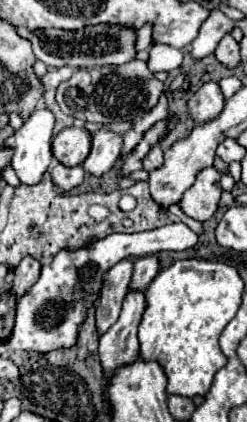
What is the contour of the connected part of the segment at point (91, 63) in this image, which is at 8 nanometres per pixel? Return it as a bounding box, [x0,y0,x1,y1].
[32,25,136,67]

